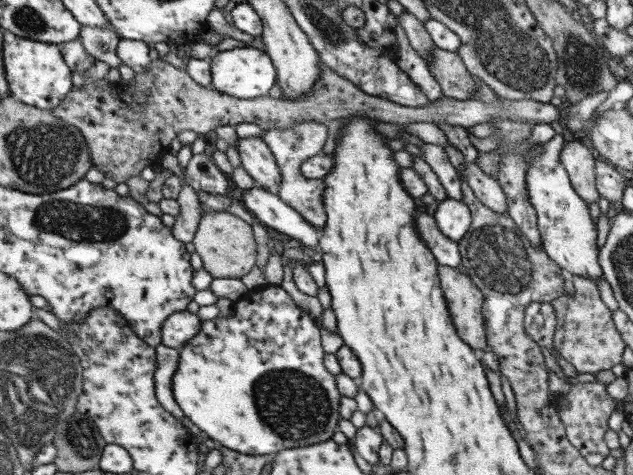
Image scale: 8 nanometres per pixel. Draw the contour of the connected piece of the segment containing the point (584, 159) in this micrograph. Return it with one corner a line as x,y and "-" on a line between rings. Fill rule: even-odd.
567,138
558,154
559,162
567,171
569,182
574,191
589,206
598,200
595,188
595,160
590,151
574,138

